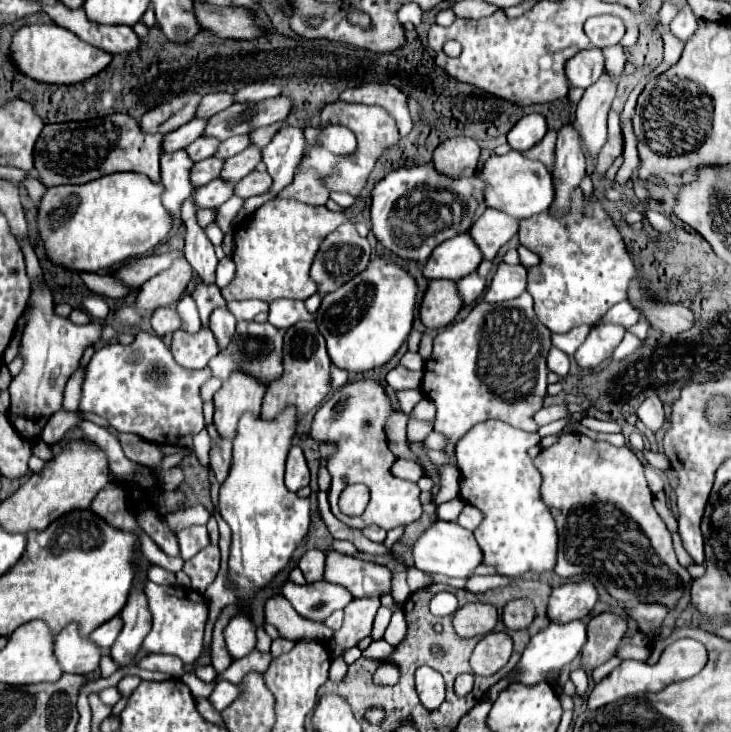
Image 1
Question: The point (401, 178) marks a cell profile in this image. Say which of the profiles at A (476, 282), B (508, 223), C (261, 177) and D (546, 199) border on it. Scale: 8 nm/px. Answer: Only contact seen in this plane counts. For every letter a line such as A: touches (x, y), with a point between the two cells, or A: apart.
A: apart
B: touches (476, 219)
C: apart
D: touches (482, 189)

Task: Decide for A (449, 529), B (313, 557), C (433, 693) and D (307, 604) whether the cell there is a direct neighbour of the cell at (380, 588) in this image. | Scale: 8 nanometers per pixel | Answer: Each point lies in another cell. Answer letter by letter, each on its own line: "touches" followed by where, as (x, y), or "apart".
A: apart
B: touches (324, 566)
C: apart
D: touches (342, 585)

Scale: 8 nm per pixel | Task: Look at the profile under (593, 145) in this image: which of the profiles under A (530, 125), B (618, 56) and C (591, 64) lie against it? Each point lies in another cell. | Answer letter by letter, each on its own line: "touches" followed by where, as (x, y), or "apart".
A: apart
B: touches (610, 72)
C: touches (595, 81)

